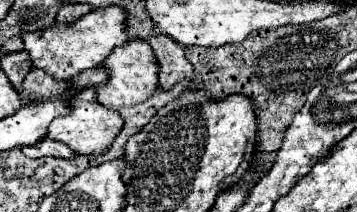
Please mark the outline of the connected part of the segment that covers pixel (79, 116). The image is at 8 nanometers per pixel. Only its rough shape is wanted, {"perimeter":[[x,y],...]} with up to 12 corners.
{"perimeter":[[72,97],[66,117],[52,121],[50,139],[78,155],[108,151],[124,119],[96,99]]}

